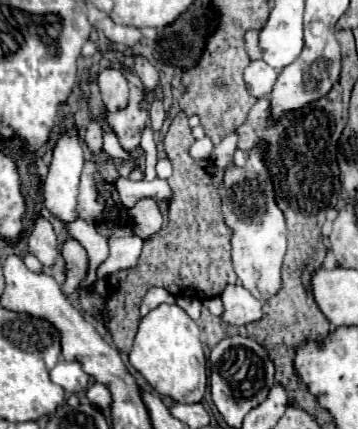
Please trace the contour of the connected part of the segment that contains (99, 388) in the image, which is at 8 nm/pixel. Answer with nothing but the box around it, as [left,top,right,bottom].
[87,383,113,409]

